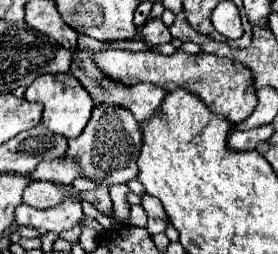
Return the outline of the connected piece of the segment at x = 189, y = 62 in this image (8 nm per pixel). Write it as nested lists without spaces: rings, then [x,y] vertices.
[[[119,49],[97,51],[93,59],[105,75],[125,85],[149,81],[153,85],[161,85],[165,91],[183,87],[195,93],[197,97],[201,97],[213,113],[223,115],[233,123],[245,121],[257,107],[257,89],[253,87],[253,75],[249,69],[245,69],[245,65],[233,59],[221,59],[217,55],[207,55],[207,53],[189,55],[183,51],[177,51],[165,57],[159,51],[151,51],[151,49],[149,51],[119,51]]]

